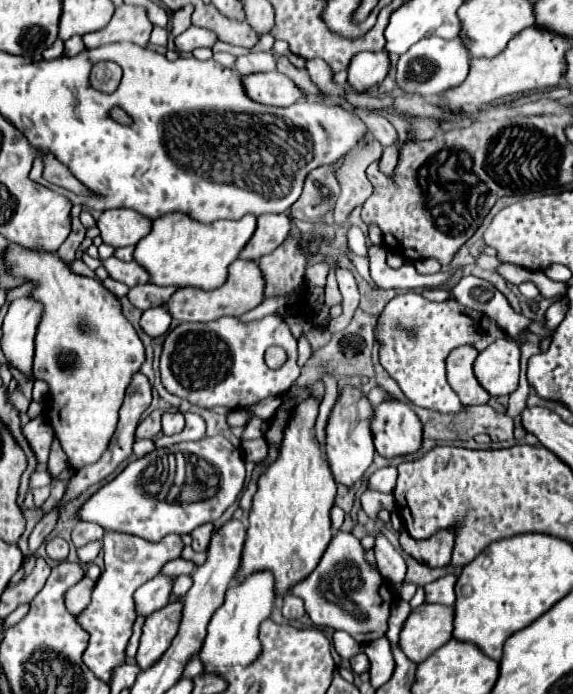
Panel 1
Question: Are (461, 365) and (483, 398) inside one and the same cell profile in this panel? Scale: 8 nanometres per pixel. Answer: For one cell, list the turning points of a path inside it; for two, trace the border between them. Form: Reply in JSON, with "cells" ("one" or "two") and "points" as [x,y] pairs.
{"cells":"one","points":[[463,385]]}

